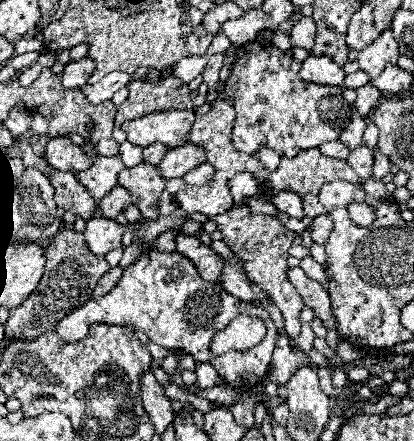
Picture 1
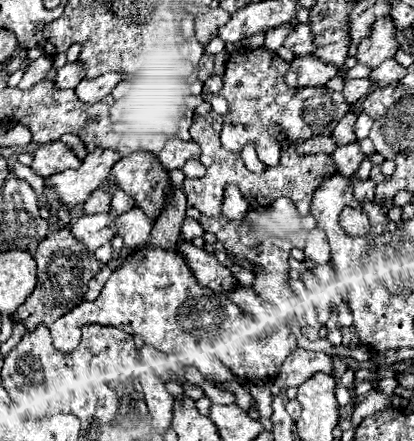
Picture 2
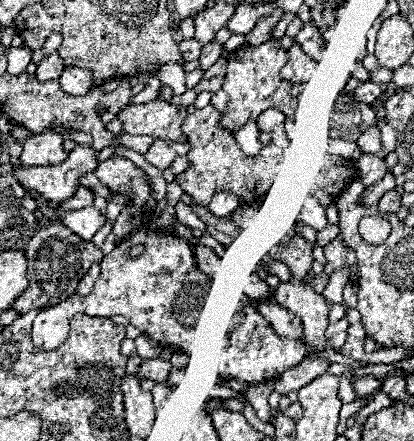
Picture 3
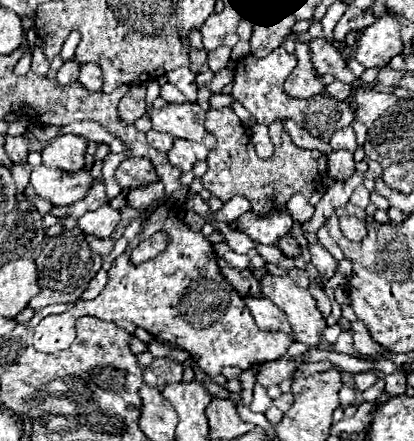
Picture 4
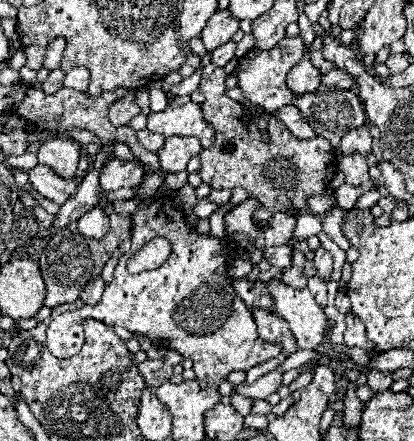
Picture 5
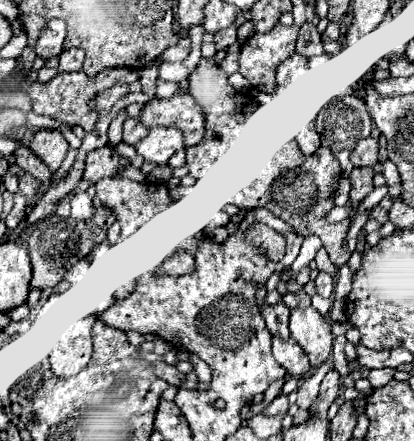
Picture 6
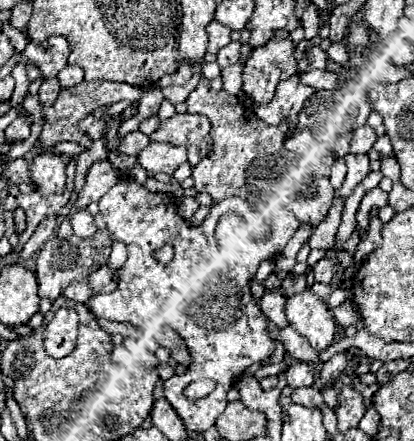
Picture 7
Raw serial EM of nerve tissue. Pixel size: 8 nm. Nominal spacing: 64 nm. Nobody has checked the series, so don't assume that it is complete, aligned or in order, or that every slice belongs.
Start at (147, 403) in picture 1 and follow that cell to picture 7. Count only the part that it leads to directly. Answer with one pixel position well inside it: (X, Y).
(164, 416)

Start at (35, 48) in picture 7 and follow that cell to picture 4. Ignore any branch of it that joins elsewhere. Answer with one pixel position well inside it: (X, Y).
(71, 44)

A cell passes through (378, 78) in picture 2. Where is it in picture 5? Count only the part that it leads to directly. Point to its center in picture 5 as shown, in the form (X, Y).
(396, 63)

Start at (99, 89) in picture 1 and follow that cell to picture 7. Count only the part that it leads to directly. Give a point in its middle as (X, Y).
(70, 76)

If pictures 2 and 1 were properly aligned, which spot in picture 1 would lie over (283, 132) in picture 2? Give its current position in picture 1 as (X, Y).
(297, 125)

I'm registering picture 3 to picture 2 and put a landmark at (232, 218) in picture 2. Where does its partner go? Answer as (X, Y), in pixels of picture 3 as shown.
(226, 207)

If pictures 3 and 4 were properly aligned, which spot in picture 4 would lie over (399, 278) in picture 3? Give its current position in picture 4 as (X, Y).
(389, 282)

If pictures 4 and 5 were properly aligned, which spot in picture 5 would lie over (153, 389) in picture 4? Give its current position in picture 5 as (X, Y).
(148, 389)

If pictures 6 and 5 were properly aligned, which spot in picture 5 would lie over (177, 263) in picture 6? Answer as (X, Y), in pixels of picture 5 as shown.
(158, 254)

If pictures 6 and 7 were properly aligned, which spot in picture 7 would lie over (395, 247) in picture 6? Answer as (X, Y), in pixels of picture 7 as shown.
(404, 227)

